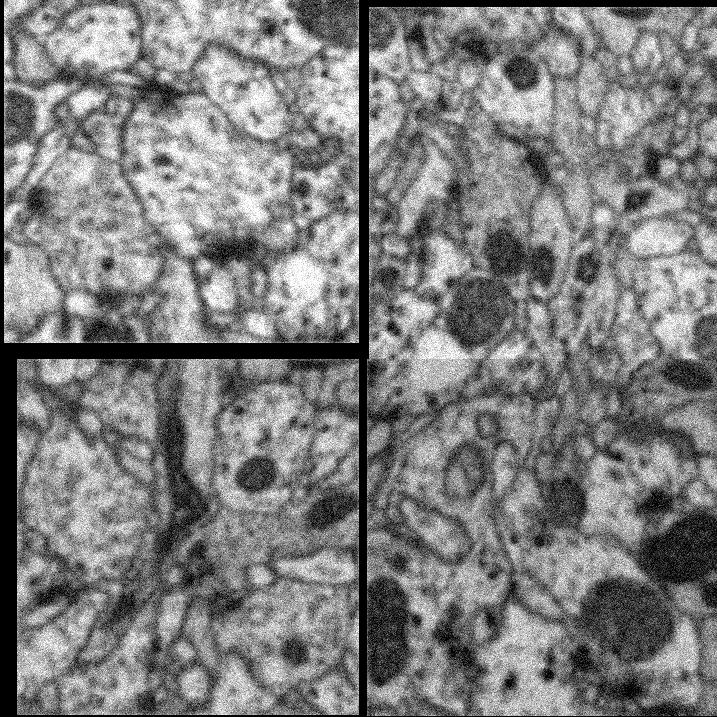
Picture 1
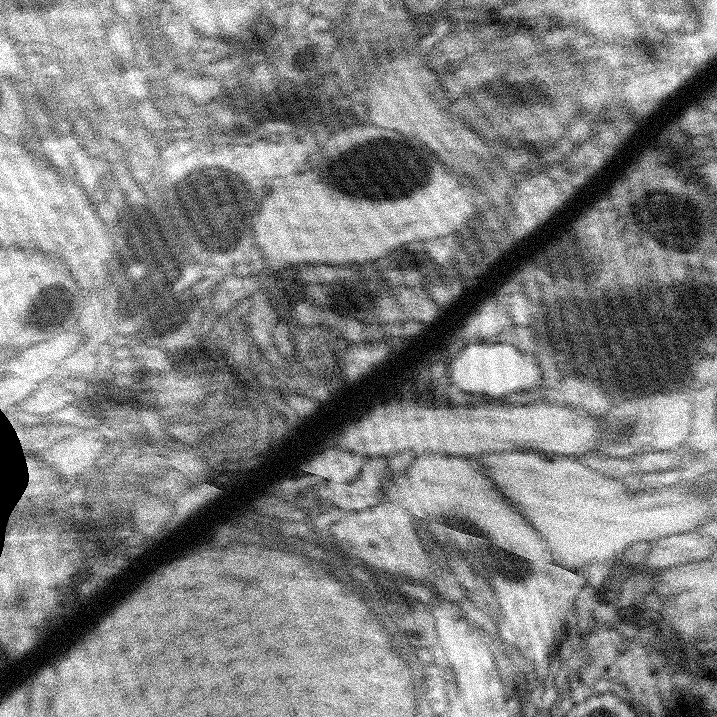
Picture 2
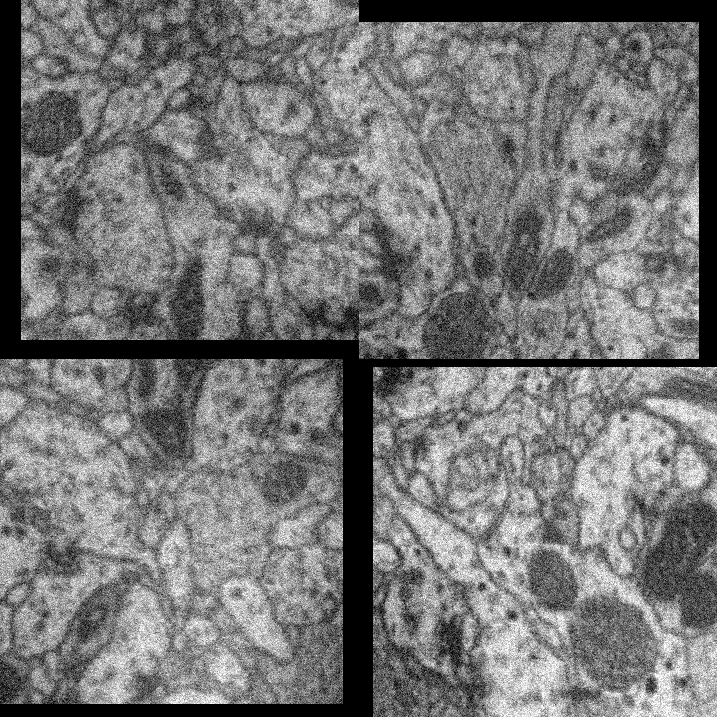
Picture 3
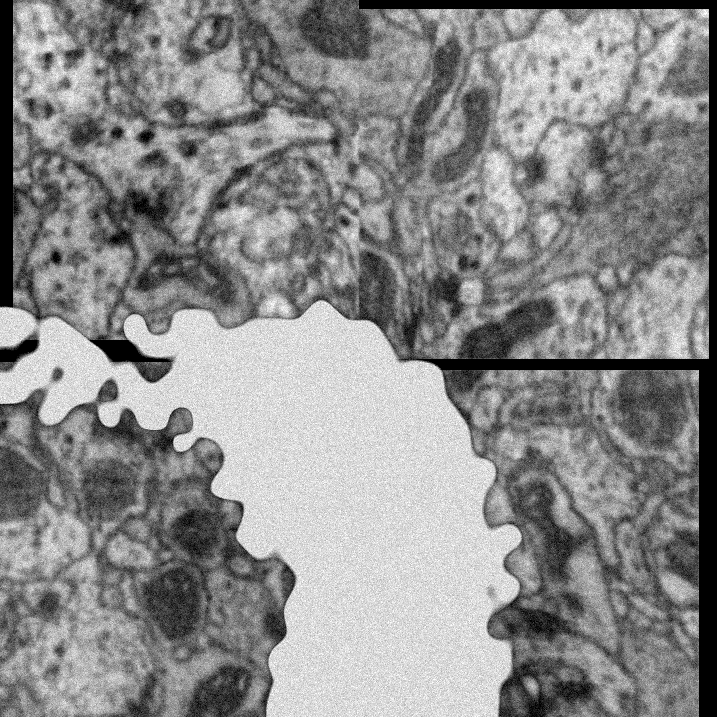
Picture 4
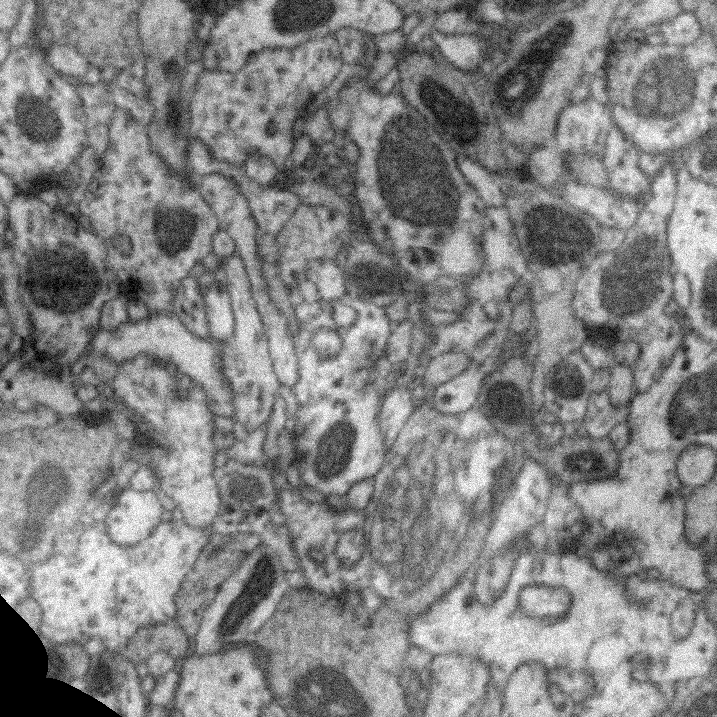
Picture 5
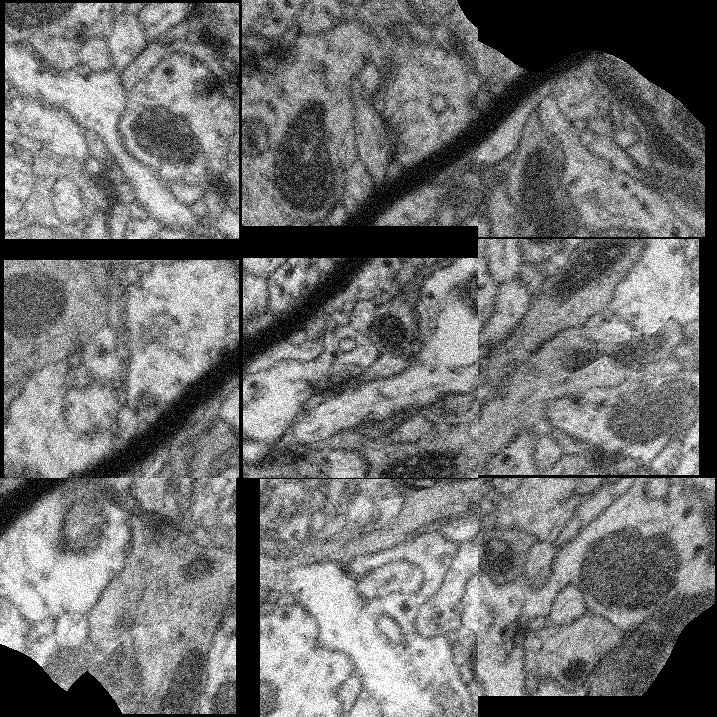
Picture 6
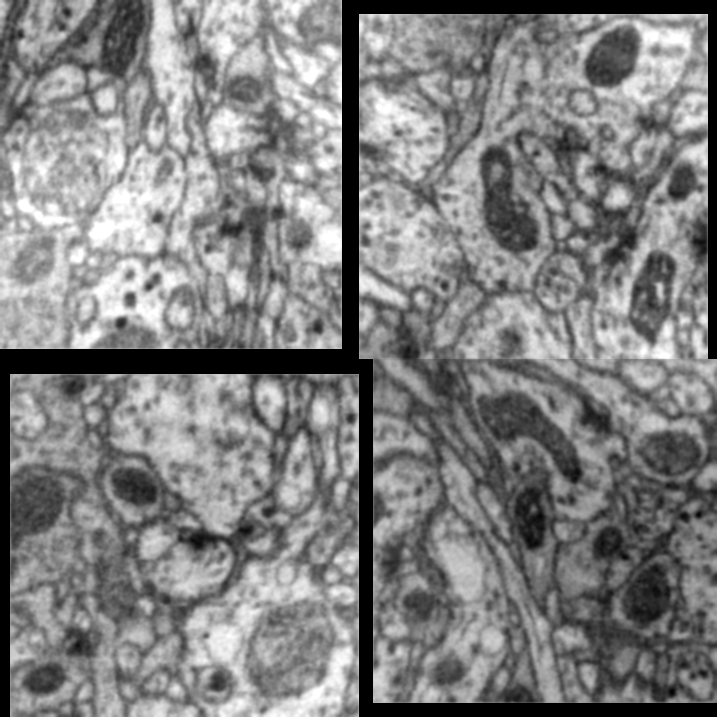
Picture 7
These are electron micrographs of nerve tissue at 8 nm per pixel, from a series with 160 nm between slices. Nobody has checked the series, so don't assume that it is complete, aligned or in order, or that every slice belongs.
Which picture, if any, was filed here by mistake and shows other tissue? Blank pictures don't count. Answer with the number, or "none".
2

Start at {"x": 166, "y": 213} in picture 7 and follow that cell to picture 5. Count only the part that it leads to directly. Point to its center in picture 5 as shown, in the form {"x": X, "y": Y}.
{"x": 619, "y": 627}

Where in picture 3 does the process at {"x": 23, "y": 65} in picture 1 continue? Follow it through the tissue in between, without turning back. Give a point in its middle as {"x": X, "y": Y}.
{"x": 56, "y": 44}

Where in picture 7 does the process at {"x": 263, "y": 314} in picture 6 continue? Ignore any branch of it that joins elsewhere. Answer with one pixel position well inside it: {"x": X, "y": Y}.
{"x": 270, "y": 397}

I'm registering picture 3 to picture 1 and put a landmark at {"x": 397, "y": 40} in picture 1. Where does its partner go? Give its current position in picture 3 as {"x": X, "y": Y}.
{"x": 379, "y": 27}

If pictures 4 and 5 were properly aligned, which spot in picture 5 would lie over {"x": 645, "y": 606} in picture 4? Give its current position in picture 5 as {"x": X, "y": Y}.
{"x": 104, "y": 82}

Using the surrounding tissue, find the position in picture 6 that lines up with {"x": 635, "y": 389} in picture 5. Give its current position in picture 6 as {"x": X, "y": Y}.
{"x": 580, "y": 504}

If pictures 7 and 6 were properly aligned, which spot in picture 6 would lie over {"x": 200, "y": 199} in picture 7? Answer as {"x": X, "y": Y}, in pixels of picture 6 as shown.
{"x": 418, "y": 640}

